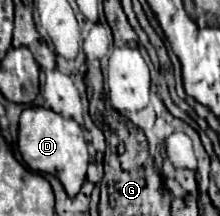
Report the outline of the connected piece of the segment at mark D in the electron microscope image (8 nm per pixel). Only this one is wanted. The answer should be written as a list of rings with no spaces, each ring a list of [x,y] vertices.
[[[29,106],[21,112],[19,120],[19,138],[17,148],[25,160],[25,164],[35,172],[47,172],[61,180],[67,196],[77,196],[85,182],[89,152],[87,142],[83,138],[81,126],[73,118],[63,118],[61,114],[43,108],[43,106]]]

